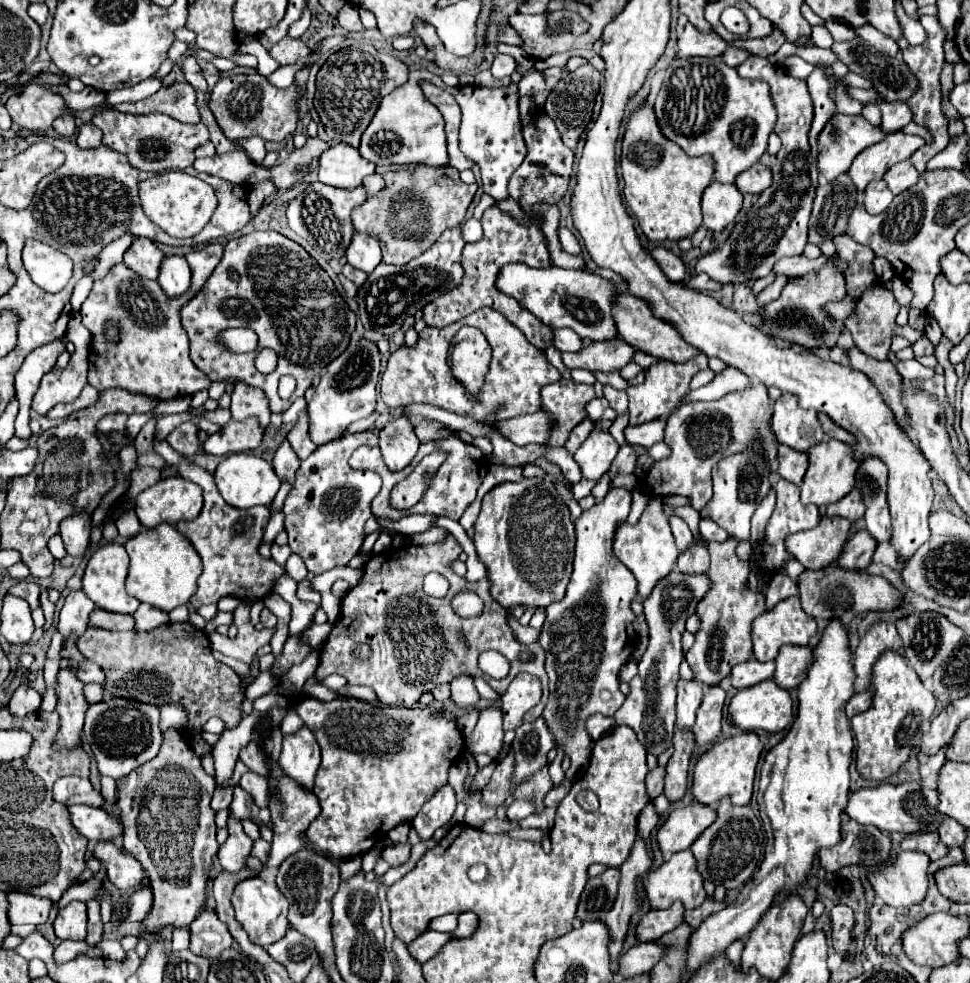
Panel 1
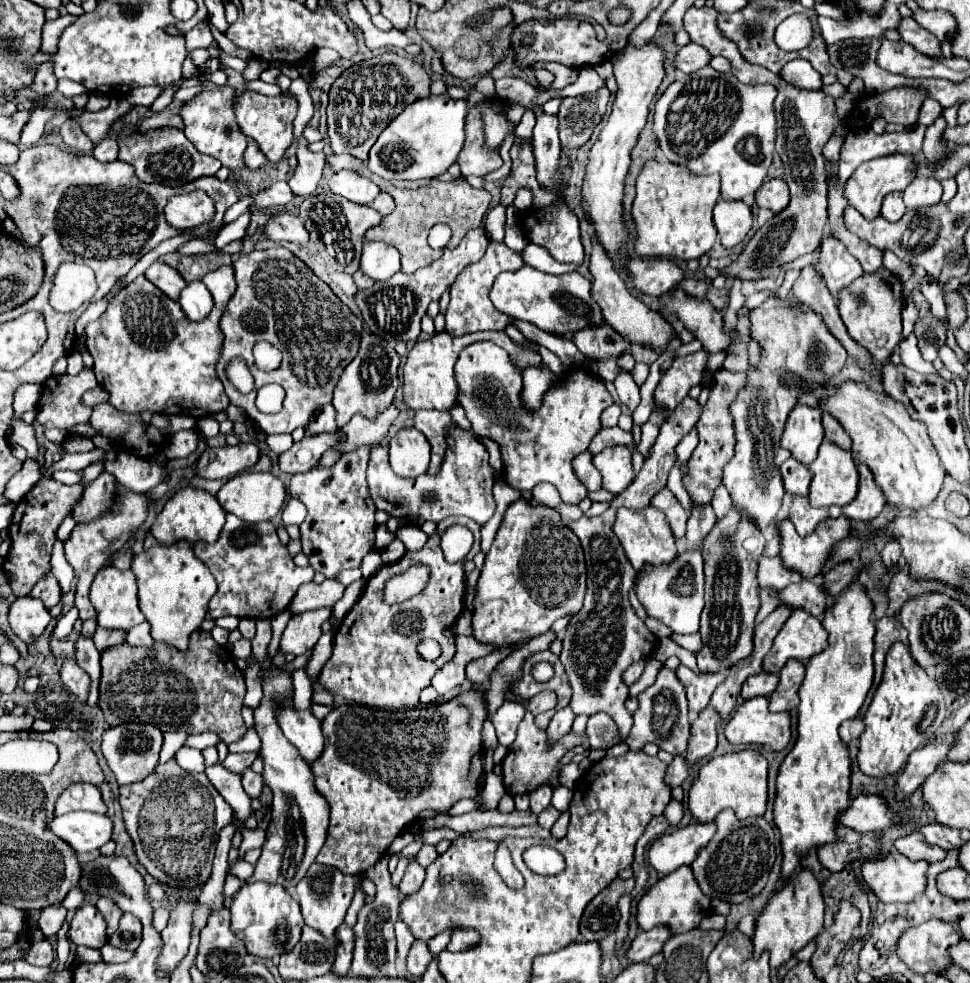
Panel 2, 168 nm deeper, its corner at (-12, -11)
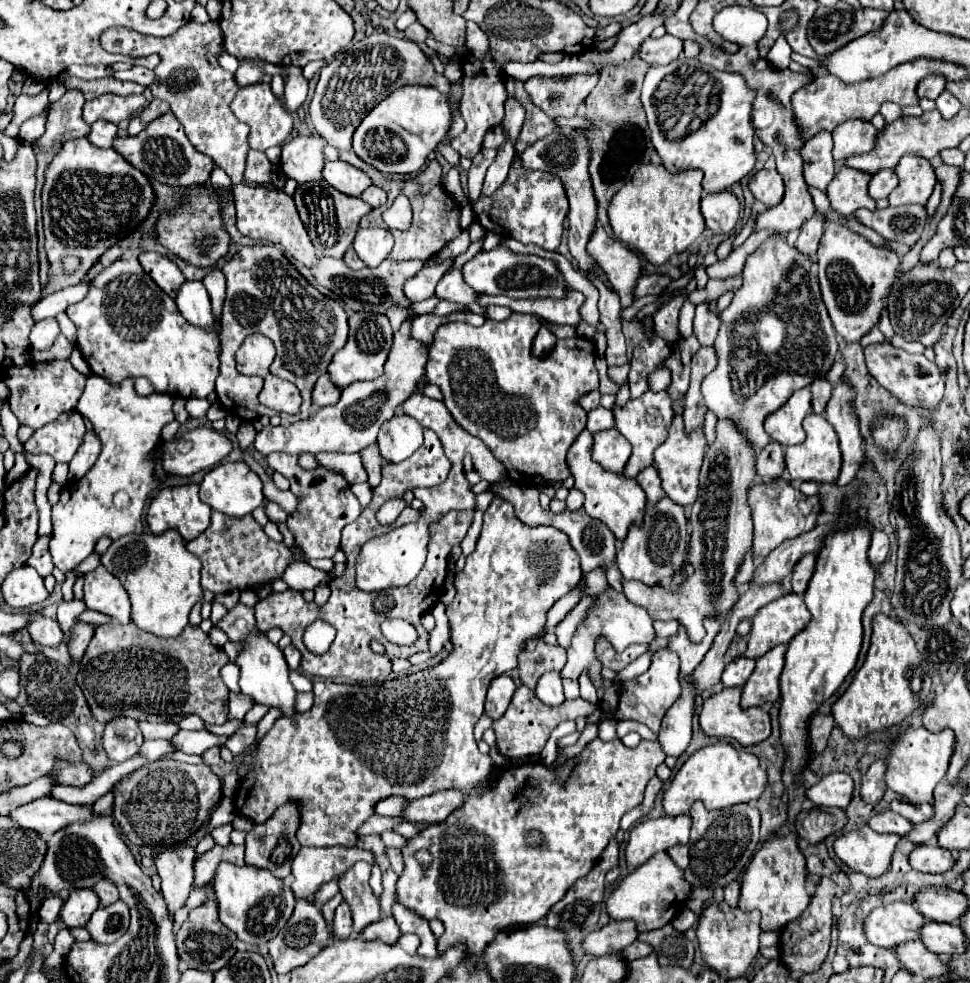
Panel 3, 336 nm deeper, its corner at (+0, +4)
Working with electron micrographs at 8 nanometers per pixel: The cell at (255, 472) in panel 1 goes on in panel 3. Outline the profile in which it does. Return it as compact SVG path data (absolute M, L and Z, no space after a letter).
M224 462L206 472L200 484L200 500L210 504L212 510L224 512L228 516L246 516L264 502L262 480L246 462Z

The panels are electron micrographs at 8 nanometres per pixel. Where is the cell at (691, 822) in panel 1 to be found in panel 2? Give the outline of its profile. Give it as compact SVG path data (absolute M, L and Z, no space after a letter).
M690 823L682 829L664 833L650 845L648 861L660 875L668 875L682 865L690 865L714 833L714 823Z

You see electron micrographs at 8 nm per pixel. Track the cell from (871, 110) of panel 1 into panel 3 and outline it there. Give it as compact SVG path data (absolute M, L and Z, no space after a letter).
M886 102L886 104L882 104L880 114L884 116L886 124L890 124L890 122L894 122L900 116L900 106L898 104L892 104L892 102Z

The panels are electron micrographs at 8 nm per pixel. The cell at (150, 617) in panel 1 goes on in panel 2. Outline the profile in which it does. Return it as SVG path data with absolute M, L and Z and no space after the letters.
M144 621L140 623L138 627L132 627L126 631L126 641L130 645L144 645L144 647L150 647L154 645L154 639L150 637L150 625Z

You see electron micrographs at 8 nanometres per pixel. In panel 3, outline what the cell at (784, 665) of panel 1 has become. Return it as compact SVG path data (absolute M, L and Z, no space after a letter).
M780 644L772 648L772 652L756 660L756 668L742 692L742 708L750 708L750 706L768 708L780 698L778 678L784 666L784 654L786 654L786 646Z

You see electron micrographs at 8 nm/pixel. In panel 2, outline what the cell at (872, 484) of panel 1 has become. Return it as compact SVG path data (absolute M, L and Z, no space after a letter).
M890 541L890 543L886 543L886 547L882 549L882 561L884 561L884 567L890 567L890 565L896 565L898 563L898 559L900 559L900 555L902 555L902 551L900 551L900 545L898 545L898 541Z

